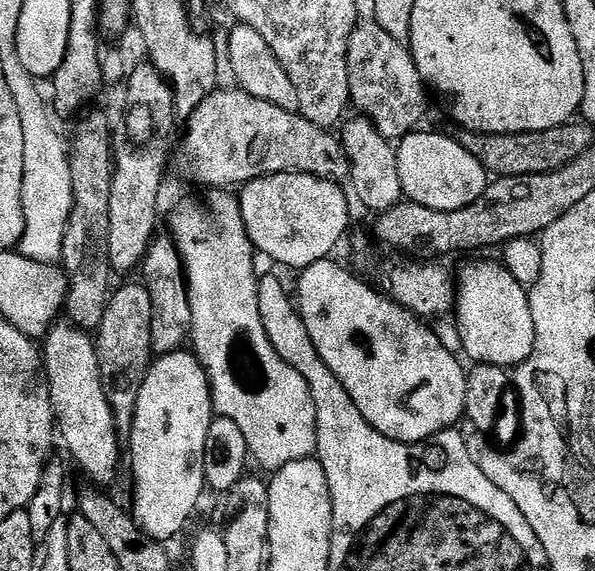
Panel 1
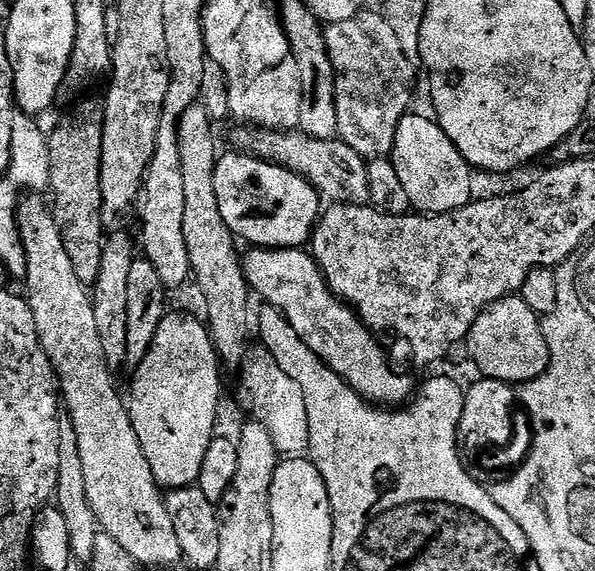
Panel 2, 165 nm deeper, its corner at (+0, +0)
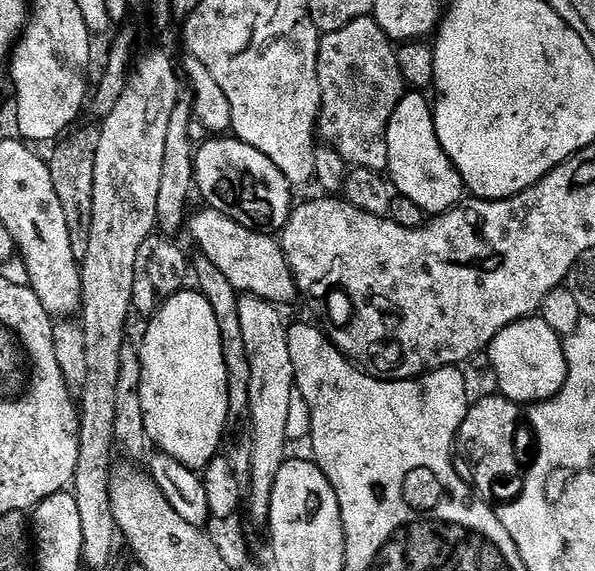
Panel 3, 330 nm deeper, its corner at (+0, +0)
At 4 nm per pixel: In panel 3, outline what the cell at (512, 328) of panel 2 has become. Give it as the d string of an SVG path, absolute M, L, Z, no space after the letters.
M539 315L530 316L527 320L519 320L506 326L506 330L498 333L494 342L488 345L487 356L489 362L492 363L492 372L496 375L496 384L500 387L497 388L499 395L505 396L506 399L521 406L531 406L539 404L541 400L554 398L566 382L568 367L564 353L564 340L557 332L550 330L550 326L546 326L546 322L541 320Z

